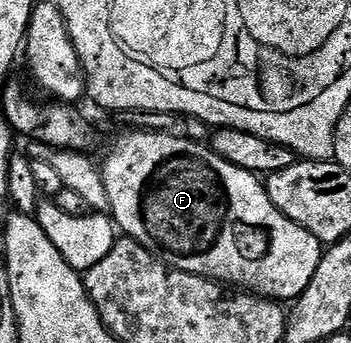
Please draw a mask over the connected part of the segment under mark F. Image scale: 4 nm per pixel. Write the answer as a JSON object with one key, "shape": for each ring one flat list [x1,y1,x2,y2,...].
{"shape":[[125,130,122,136,113,144,113,149,105,156,105,165,100,165,101,181,107,186,107,198,109,199,109,212,111,219,124,235,139,242,152,256,160,256,164,264,170,268,178,268,181,272,206,276,208,280,216,280,226,286,232,286,237,290,244,290,255,296,263,296,278,302,296,301,298,296,307,290,311,278,315,278,315,270,321,261,323,245,315,239,306,228,291,222,271,202,264,183,254,173,247,170,239,170,239,166,231,166,219,154,215,154,208,143,188,140,187,138,175,138,168,136,166,132,146,132,144,130]]}

